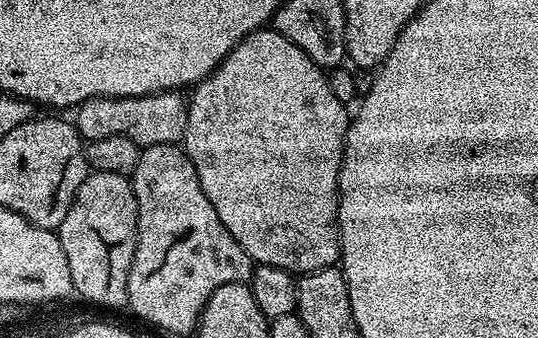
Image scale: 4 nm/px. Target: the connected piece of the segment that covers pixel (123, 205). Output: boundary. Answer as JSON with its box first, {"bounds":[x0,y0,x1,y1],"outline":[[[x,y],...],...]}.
{"bounds":[57,171,139,309],"outline":[[[109,171],[88,172],[57,232],[65,259],[69,259],[72,290],[103,309],[124,308],[135,241],[139,238],[134,184]]]}

